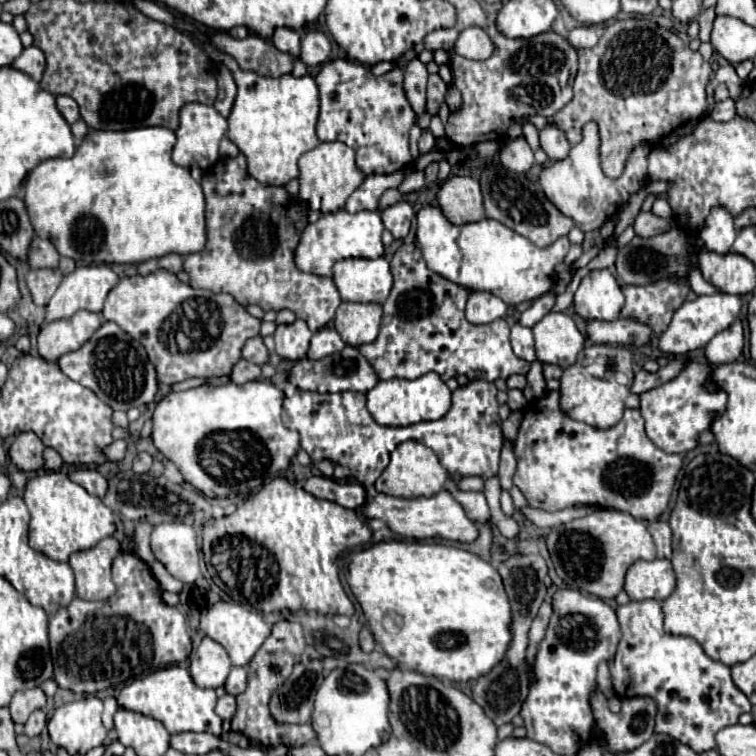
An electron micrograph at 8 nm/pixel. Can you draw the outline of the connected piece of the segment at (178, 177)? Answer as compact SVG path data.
M139 127L139 129L129 129L129 131L95 131L91 129L89 135L83 139L83 143L77 147L75 155L71 159L47 159L39 163L25 181L25 205L33 223L35 233L41 239L49 239L57 251L63 257L71 257L75 261L85 261L85 263L143 263L145 259L157 259L169 253L179 253L179 255L189 255L197 253L205 247L205 197L201 191L201 185L191 177L189 169L179 167L171 161L171 151L175 145L175 133L167 127Z

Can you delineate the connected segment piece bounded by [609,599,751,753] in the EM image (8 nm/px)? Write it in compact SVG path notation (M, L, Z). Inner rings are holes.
M655 599L629 601L627 605L617 607L617 619L621 625L621 643L615 653L615 659L609 663L615 693L623 697L651 697L657 703L657 733L667 733L677 741L689 745L695 753L715 749L715 733L727 725L735 725L739 715L751 711L747 695L733 683L731 669L721 661L713 661L703 653L703 647L693 637L667 635L663 631L663 611L661 603Z

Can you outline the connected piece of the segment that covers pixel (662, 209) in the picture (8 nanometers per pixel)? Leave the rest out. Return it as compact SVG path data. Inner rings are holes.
M659 197L655 203L653 203L653 209L651 209L655 215L659 215L659 217L665 217L665 219L669 219L669 217L673 217L673 209L669 207L669 203L667 203L667 199L663 199L663 197Z

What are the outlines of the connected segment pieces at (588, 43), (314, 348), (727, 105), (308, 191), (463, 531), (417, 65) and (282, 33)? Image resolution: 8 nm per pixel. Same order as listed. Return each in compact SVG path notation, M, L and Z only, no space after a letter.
M581 25L581 27L575 27L573 31L569 31L567 41L569 41L575 49L581 49L581 47L595 47L597 41L599 41L597 27L593 27L593 25Z
M323 327L313 335L307 357L309 359L323 359L323 357L333 355L337 351L343 351L343 347L345 347L345 343L341 341L339 333L333 327Z
M723 99L717 103L715 111L709 115L715 121L729 121L735 117L735 101L733 99Z
M339 141L321 143L315 149L307 151L299 159L299 171L301 171L301 175L299 175L299 183L301 183L299 199L305 201L309 205L309 209L321 211L321 213L339 211L345 205L345 201L349 199L349 195L365 179L361 169L355 165L355 151Z
M445 489L433 497L415 497L415 499L401 499L401 497L377 493L375 497L367 497L367 501L361 507L361 513L365 513L367 519L385 521L393 533L409 539L439 537L445 541L461 541L461 543L469 543L477 539L477 523L467 519L463 507Z
M415 57L405 65L405 93L417 115L425 111L425 87L427 87L427 69Z
M279 27L275 33L273 33L273 45L285 53L291 53L291 55L299 55L299 35L293 31L293 29L287 29L287 27Z

